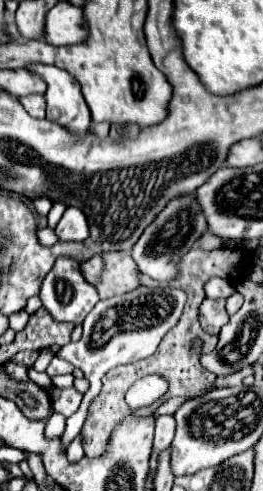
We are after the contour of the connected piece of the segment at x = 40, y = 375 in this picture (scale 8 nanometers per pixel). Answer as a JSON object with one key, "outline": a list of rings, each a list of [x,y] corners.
{"outline":[[[29,368],[29,378],[31,378],[31,380],[33,380],[37,386],[41,386],[41,388],[45,388],[45,390],[53,388],[51,378],[47,376],[47,372],[35,372],[33,368]]]}

